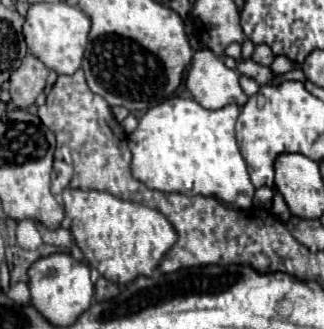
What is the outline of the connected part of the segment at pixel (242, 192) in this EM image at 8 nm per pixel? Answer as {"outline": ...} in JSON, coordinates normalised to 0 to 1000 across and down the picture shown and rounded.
{"outline":[[[528,295],[466,325],[435,356],[429,386],[398,410],[410,538],[460,574],[670,599],[731,635],[769,635],[787,568],[725,429],[731,350],[738,319],[725,313],[645,337],[608,307],[565,295]]]}

